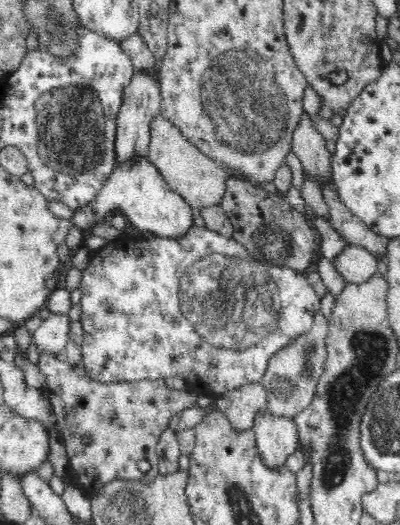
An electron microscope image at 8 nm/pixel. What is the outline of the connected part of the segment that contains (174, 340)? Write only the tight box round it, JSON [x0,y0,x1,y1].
[80,226,320,394]

